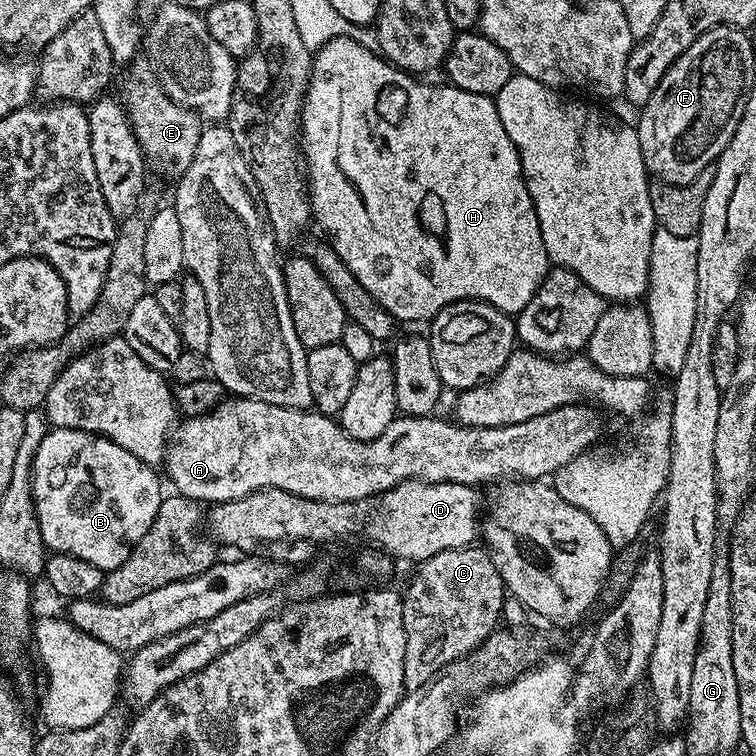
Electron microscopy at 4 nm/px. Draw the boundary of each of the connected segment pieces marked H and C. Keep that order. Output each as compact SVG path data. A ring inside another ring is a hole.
M339 36L315 49L312 58L312 73L308 76L308 92L304 96L304 108L300 111L299 142L306 165L308 200L312 204L314 224L326 235L326 243L331 246L350 266L350 274L374 294L378 306L392 315L393 320L424 320L430 322L446 306L463 300L487 300L490 306L509 314L518 314L534 298L538 286L548 273L550 261L546 246L542 242L542 230L538 226L538 214L526 190L518 150L510 142L510 134L502 127L498 118L496 101L491 96L470 94L447 83L442 86L424 83L423 79L409 74L403 68L388 63L377 51L359 44L359 39Z
M483 547L442 550L442 554L434 554L417 568L408 589L402 592L406 630L404 687L408 690L427 688L455 660L469 656L491 632L497 631L506 599L502 574L494 566L492 553Z

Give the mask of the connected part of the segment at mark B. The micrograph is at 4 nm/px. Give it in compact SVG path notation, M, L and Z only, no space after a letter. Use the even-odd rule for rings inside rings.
M69 428L49 430L46 438L42 438L42 446L38 446L38 454L34 454L32 463L32 501L45 549L52 554L76 556L90 562L90 566L98 566L104 573L122 566L122 562L130 558L132 547L156 521L162 499L156 472L153 465L134 458L130 450L122 450L118 442L105 436Z

